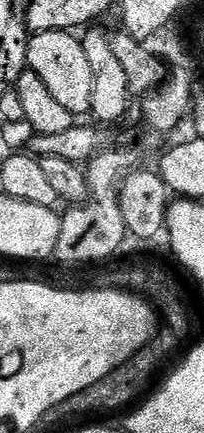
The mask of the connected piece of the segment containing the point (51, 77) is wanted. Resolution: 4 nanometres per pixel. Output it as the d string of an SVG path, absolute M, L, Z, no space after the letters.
M50 30L32 33L27 39L27 69L31 70L49 88L49 93L76 116L87 116L92 104L92 69L85 56L82 41L69 30Z

